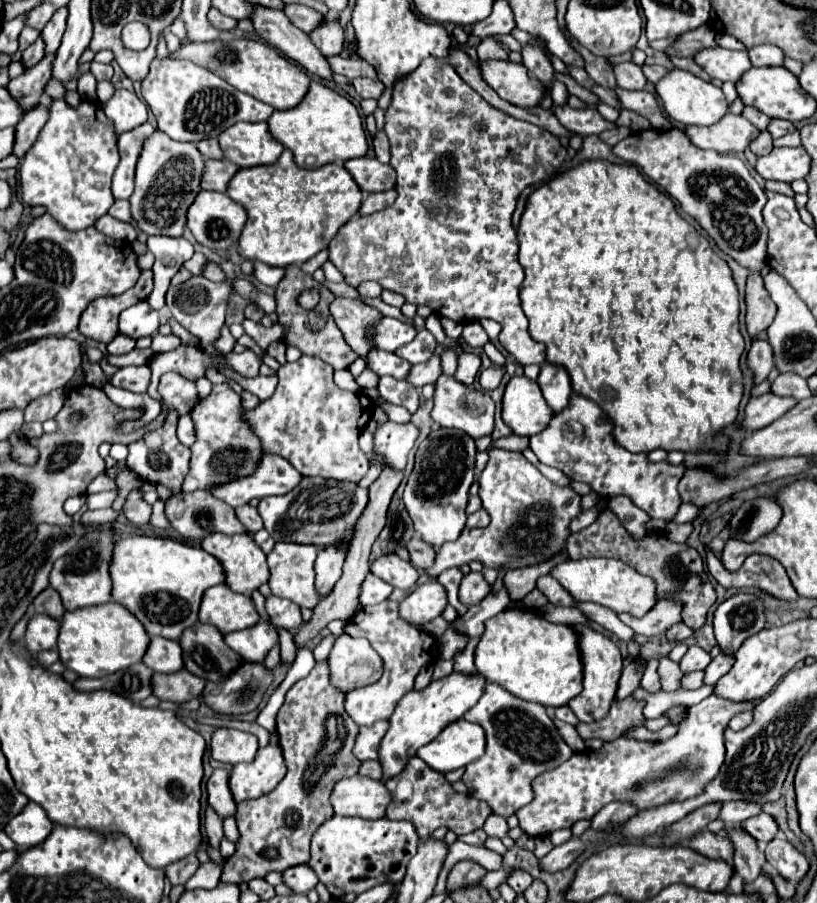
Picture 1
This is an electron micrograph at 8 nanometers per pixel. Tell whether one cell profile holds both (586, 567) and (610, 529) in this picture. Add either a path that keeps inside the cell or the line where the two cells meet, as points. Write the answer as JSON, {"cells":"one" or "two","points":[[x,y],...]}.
{"cells":"two","points":[[568,557],[573,560],[604,557],[622,560],[631,568],[637,570],[639,574],[650,576],[655,581],[658,601]]}

